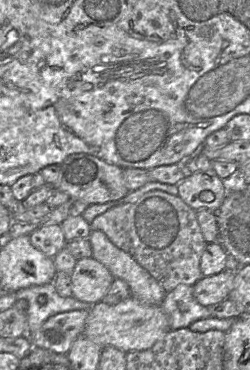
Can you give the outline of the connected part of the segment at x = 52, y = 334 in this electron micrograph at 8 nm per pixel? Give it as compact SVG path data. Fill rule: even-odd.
M89 310L57 313L50 316L35 333L30 334L29 338L33 346L49 349L60 354L67 354L75 339L83 333L88 314Z

